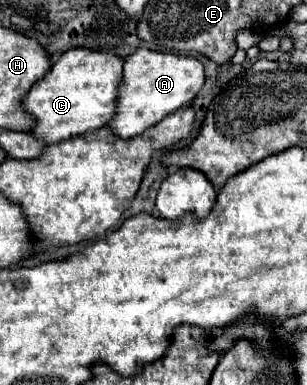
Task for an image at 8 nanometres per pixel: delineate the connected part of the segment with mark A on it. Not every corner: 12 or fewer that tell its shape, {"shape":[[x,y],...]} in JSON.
{"shape":[[137,49],[123,63],[115,117],[135,137],[189,105],[197,59]]}

